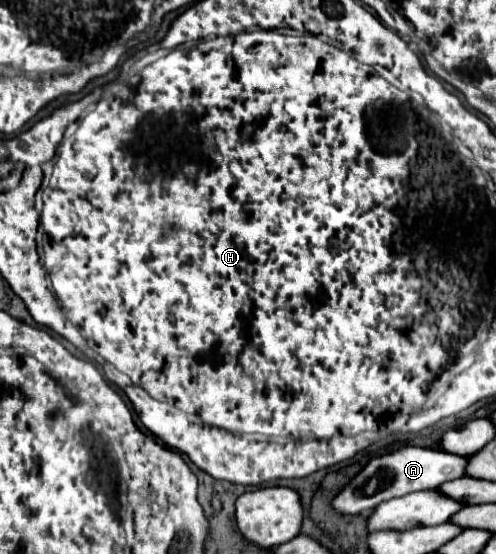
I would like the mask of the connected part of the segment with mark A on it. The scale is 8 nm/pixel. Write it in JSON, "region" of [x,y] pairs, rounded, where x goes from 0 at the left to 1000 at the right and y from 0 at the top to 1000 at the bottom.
{"region":[[[815,807],[782,821],[746,829],[742,839],[669,901],[669,919],[681,930],[726,930],[726,926],[738,930],[758,912],[790,897],[810,897],[835,886],[879,883],[899,868],[935,861],[935,843],[940,843],[940,825],[895,814],[851,810],[851,807]]]}

